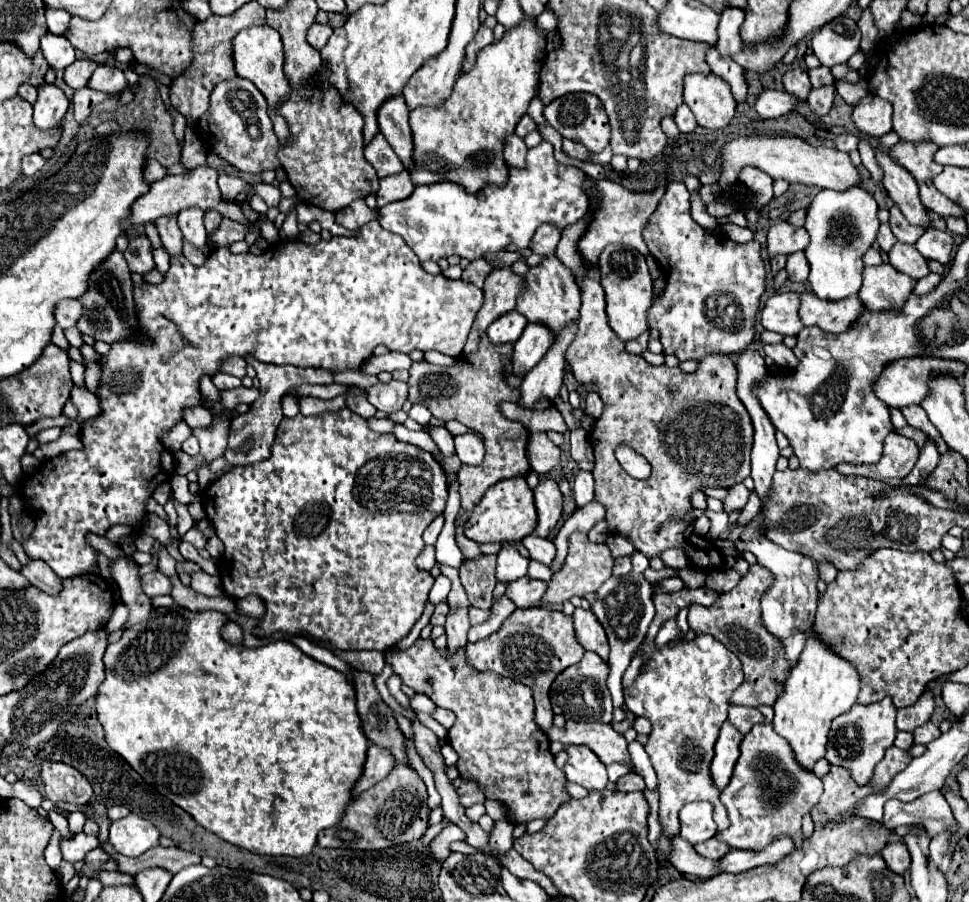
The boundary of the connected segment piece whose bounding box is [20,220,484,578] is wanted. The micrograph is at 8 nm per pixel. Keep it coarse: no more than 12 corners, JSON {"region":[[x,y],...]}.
{"region":[[378,220],[136,288],[84,448],[22,480],[60,578],[140,530],[162,432],[232,354],[460,356],[482,288]]}

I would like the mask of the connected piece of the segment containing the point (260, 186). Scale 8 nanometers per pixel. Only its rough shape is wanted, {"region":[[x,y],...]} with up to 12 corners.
{"region":[[264,182],[250,184],[252,194],[278,206],[282,194],[276,186]]}

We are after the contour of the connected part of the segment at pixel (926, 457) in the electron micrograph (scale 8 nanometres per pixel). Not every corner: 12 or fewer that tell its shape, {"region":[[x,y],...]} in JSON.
{"region":[[928,438],[904,482],[918,484],[940,460],[936,440]]}

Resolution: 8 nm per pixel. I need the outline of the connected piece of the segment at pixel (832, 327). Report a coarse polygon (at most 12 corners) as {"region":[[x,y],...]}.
{"region":[[802,294],[804,326],[844,332],[860,314],[860,298],[824,302]]}

